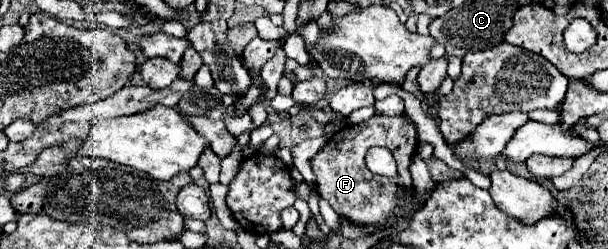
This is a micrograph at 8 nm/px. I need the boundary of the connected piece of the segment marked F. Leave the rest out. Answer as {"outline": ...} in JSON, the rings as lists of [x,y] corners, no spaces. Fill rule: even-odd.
{"outline":[[[374,115],[360,125],[346,125],[312,157],[310,165],[316,175],[316,191],[322,199],[326,199],[334,211],[352,225],[380,225],[384,223],[404,201],[404,195],[412,189],[410,163],[418,147],[418,135],[412,119],[408,115],[402,117],[384,117]],[[380,145],[394,153],[398,163],[398,177],[394,181],[382,181],[372,175],[366,167],[366,153],[370,147]]]}

